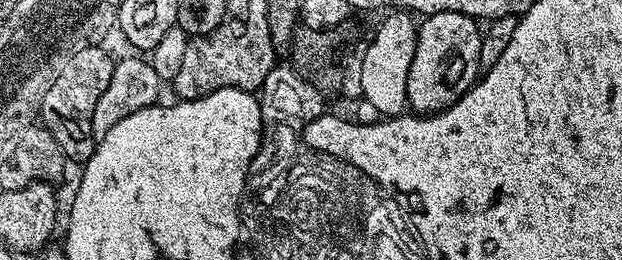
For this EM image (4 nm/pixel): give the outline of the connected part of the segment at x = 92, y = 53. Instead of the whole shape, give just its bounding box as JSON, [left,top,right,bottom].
[38,45,114,161]

